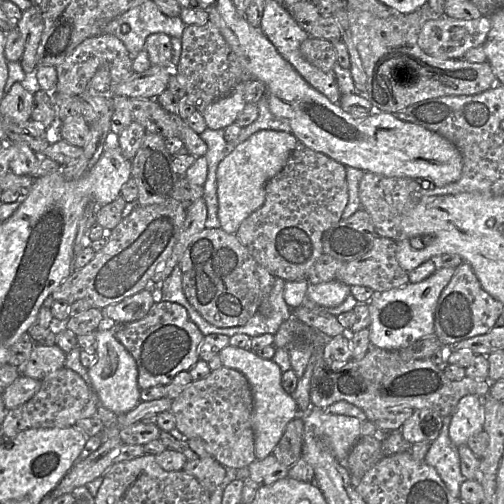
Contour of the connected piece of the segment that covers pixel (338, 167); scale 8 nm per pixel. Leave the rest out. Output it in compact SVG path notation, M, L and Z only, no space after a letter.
M298 141L283 169L265 186L265 202L240 224L236 236L257 264L285 281L303 280L323 254L323 235L342 219L348 202L345 166Z

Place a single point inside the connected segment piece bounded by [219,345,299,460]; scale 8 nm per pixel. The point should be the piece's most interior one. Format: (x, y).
(273, 407)

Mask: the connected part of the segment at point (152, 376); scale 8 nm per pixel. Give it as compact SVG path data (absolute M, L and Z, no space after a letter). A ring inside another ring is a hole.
M156 302L143 318L132 322L118 323L104 318L98 329L110 329L133 356L138 369L137 383L140 389L166 386L179 372L189 371L200 359L198 348L204 335L185 307L175 302Z

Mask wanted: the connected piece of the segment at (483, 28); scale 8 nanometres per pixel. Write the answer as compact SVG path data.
M443 14L423 24L418 45L428 55L442 59L460 59L469 49L483 45L489 31L489 16L481 15L469 20Z

